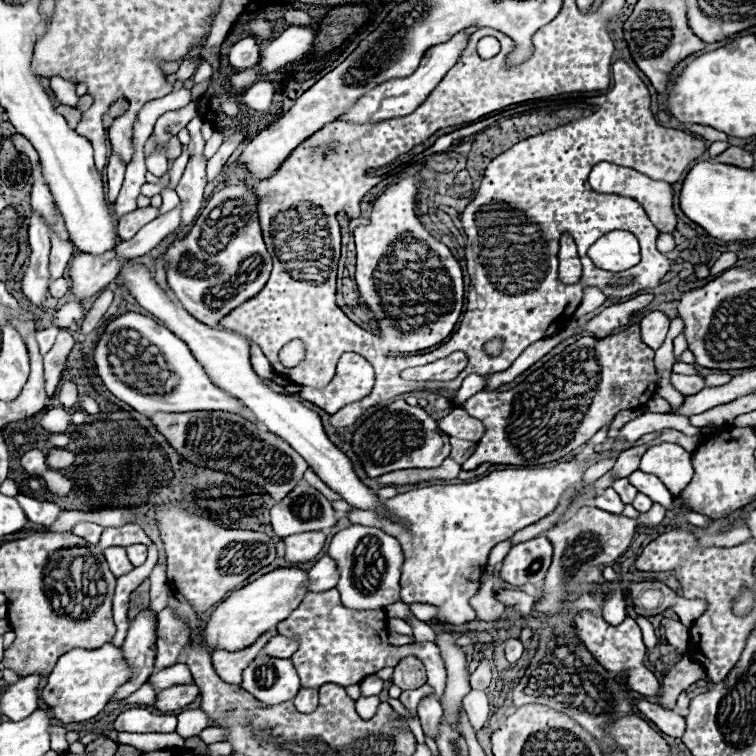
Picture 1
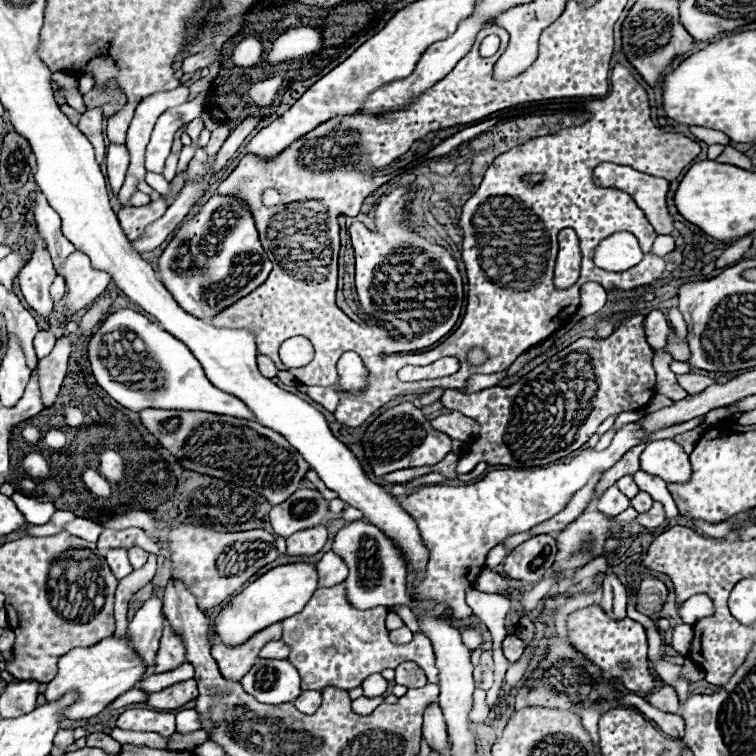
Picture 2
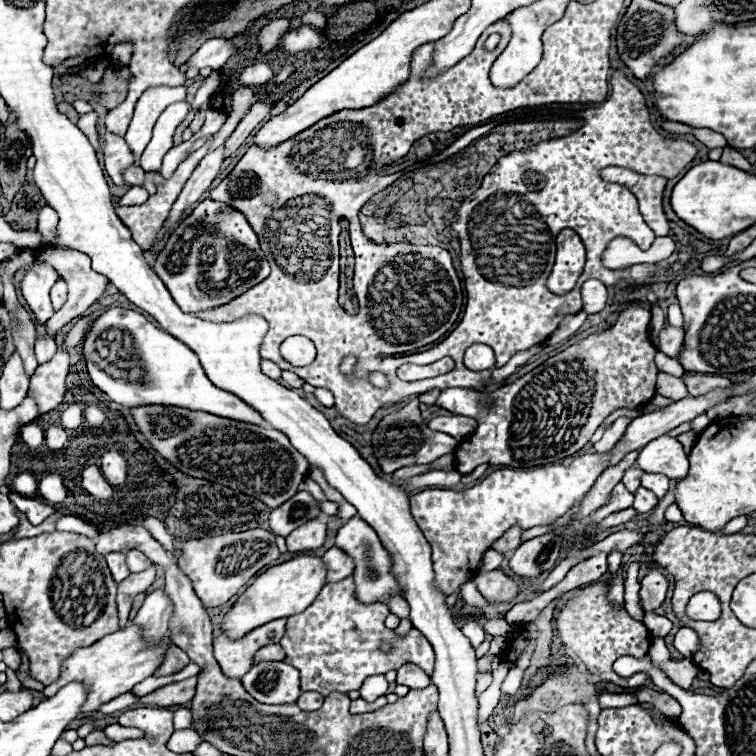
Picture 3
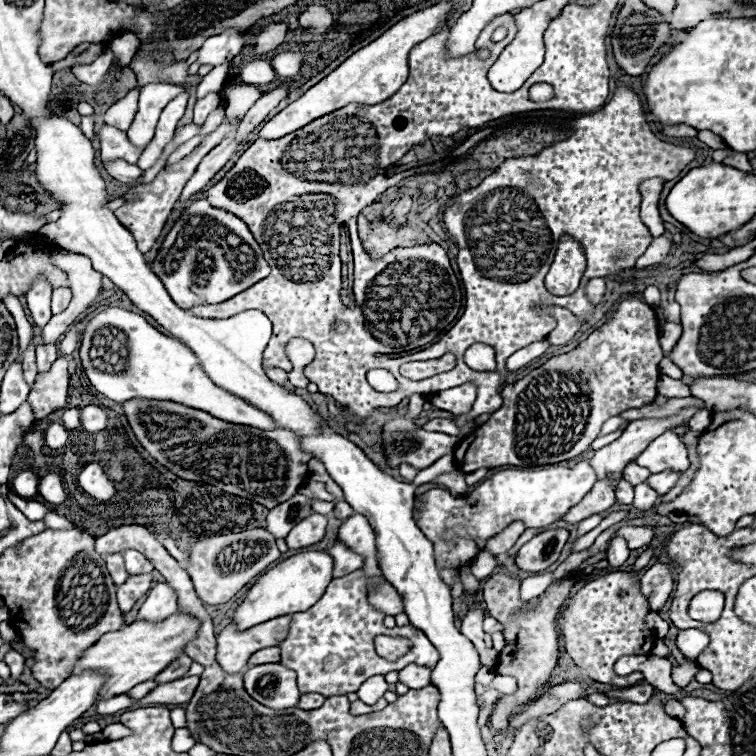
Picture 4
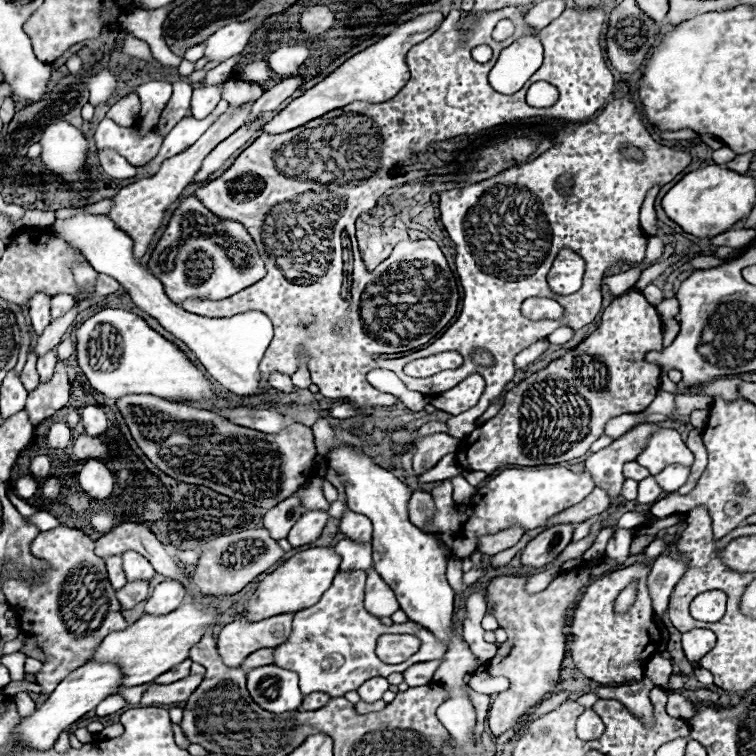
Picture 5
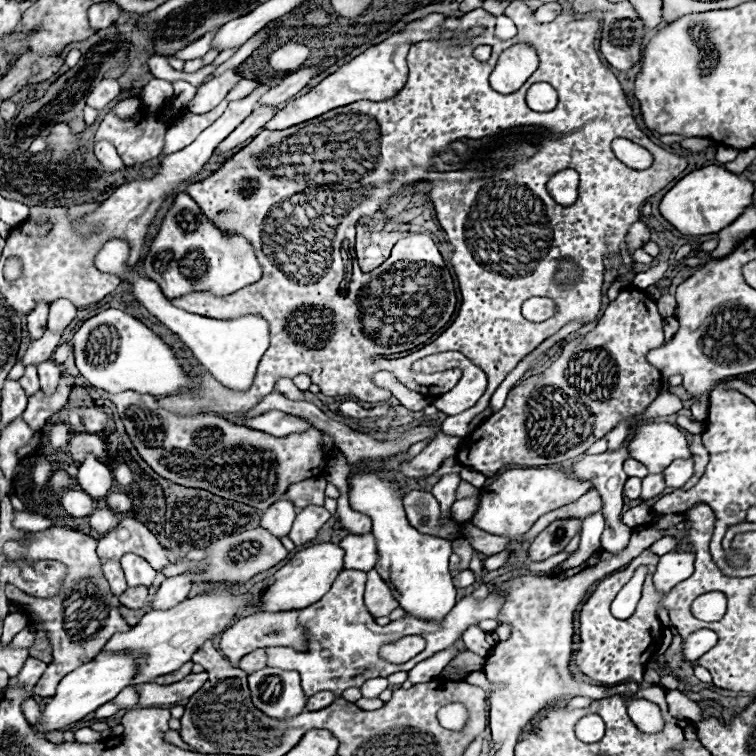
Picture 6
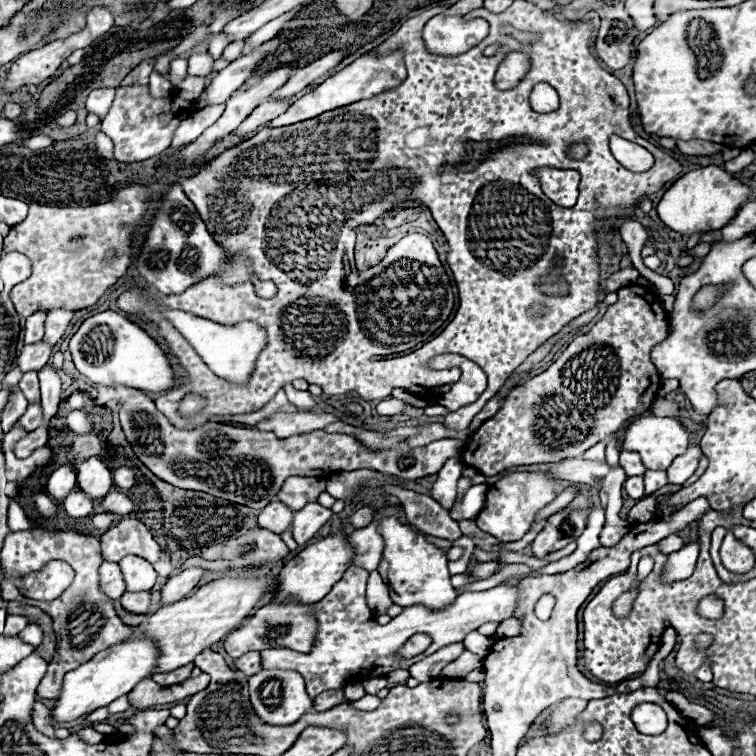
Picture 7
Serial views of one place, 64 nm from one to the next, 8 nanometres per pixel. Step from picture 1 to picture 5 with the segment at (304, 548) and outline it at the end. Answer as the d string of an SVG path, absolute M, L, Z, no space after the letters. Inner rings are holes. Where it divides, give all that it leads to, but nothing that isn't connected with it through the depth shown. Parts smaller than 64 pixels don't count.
M308 510L290 530L288 534L288 542L298 548L298 546L304 546L304 544L310 544L314 540L320 538L324 526L326 526L326 520L328 520L328 512L320 512L320 510Z

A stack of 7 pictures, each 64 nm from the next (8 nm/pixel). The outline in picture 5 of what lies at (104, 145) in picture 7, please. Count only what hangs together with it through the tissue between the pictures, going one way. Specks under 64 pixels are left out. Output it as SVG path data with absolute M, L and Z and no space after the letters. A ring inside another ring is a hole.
M98 150L98 158L100 164L104 168L104 172L116 180L128 180L136 176L136 168L132 164L128 164L122 156L118 156L116 152L108 152L108 150Z

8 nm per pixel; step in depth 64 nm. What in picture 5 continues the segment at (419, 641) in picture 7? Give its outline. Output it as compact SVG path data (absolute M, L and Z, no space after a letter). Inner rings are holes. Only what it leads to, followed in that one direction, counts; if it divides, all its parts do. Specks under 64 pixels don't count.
M384 634L384 636L378 638L376 654L384 662L398 664L400 660L406 660L408 656L412 656L412 652L416 652L416 648L418 648L418 638L416 636L410 636L410 634Z

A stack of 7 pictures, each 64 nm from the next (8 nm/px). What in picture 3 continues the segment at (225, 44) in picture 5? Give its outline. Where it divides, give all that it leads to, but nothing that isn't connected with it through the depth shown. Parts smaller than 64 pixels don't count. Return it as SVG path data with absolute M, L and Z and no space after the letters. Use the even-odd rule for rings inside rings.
M212 38L186 62L188 68L222 68L228 58L236 54L236 46L228 38Z

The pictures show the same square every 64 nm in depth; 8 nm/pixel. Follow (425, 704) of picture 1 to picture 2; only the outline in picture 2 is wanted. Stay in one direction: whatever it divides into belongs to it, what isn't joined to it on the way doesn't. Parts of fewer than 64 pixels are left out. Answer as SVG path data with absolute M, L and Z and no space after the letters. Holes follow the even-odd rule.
M428 704L424 710L424 738L430 748L436 748L438 752L446 750L448 744L448 732L446 732L446 722L442 718L442 710L438 704Z

